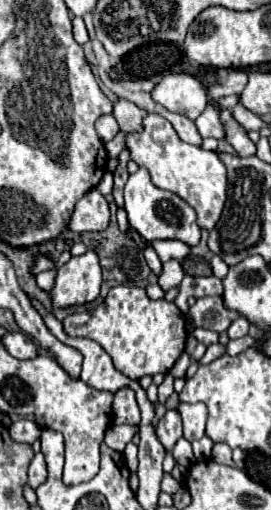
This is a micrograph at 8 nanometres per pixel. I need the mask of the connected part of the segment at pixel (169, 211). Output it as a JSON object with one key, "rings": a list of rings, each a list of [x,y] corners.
{"rings":[[[138,169],[132,173],[126,181],[124,187],[124,207],[128,211],[130,225],[140,233],[142,239],[146,241],[156,241],[156,239],[178,239],[186,243],[188,247],[198,245],[200,241],[200,225],[196,223],[196,211],[178,195],[158,189],[152,181],[146,169]]]}

